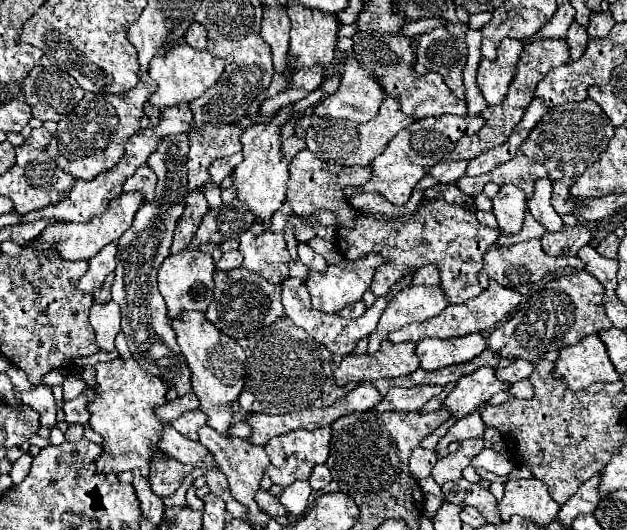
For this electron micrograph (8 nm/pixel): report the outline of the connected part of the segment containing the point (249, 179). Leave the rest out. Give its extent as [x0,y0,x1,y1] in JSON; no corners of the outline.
[233,106,291,224]

